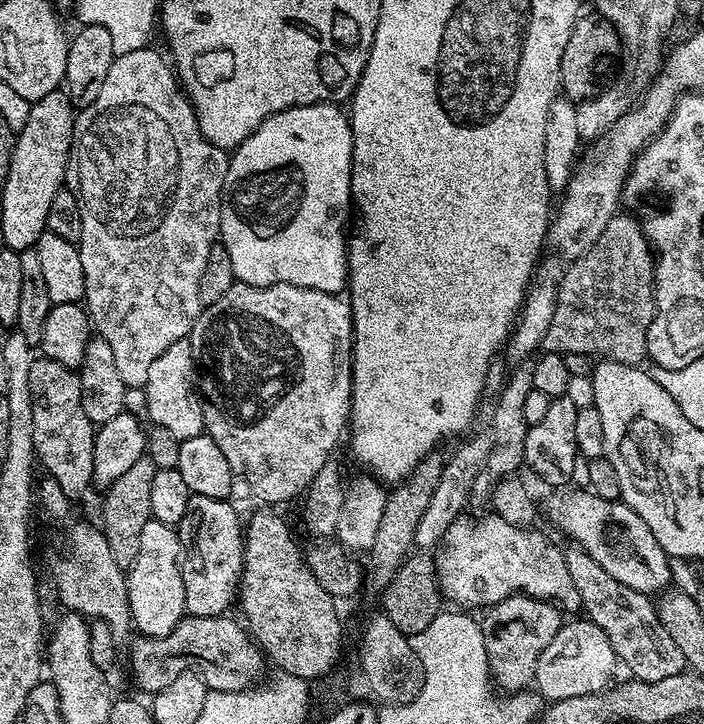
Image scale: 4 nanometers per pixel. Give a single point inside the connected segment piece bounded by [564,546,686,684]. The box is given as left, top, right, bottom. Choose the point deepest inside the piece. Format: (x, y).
(625, 616)

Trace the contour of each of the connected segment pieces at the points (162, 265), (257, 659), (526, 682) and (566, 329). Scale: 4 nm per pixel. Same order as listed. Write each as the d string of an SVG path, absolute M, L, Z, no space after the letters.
M149 46L142 50L130 50L130 54L117 56L110 66L110 74L106 74L106 83L102 85L98 98L94 98L90 106L79 109L74 126L72 149L68 155L66 177L66 186L78 198L78 206L82 210L82 238L78 247L84 275L83 303L86 305L91 327L105 340L110 346L111 353L114 354L114 366L118 366L118 374L125 389L143 388L150 374L150 366L154 366L154 358L170 350L174 342L185 339L200 316L202 305L198 298L198 281L202 279L206 258L210 258L210 250L218 242L220 235L220 191L224 185L230 159L225 149L215 148L209 140L200 135L196 113L186 99L171 63L165 57L163 60L154 48Z
M228 614L222 616L185 615L183 620L172 627L170 634L165 636L137 635L136 641L134 641L135 639L131 641L132 649L128 652L128 664L132 667L133 682L142 691L148 692L147 694L154 694L158 690L170 686L170 682L174 682L174 678L178 678L178 674L189 671L196 666L199 660L205 660L206 663L212 664L213 677L211 676L210 684L213 689L221 692L243 692L245 688L253 687L254 682L261 679L261 677L259 678L260 671L263 670L264 664L266 665L266 660L254 647L249 633L240 624L236 625L230 617L231 615Z
M513 594L508 596L502 602L491 605L483 613L484 620L479 621L480 633L486 646L488 655L488 667L492 669L492 679L497 685L500 684L504 690L524 690L533 683L536 675L536 659L550 644L550 638L558 634L562 623L562 612L555 603L546 600L535 600L533 596L523 594Z
M613 215L596 241L563 269L552 324L542 341L544 352L577 352L637 366L645 363L648 327L656 313L654 248L635 215L620 215Z

